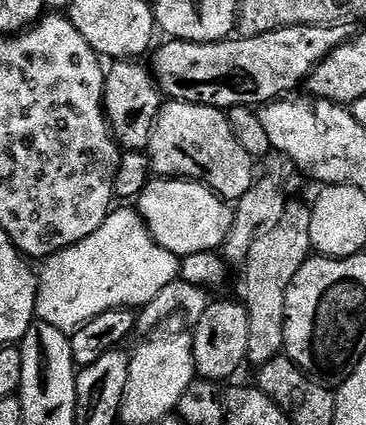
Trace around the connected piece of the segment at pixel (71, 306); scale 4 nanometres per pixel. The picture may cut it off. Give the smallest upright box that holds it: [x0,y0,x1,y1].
[35,205,180,333]

